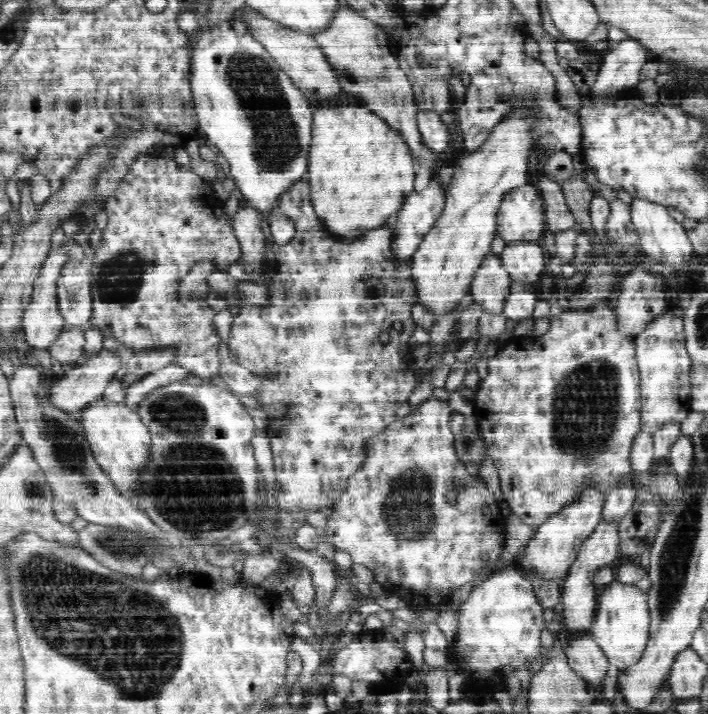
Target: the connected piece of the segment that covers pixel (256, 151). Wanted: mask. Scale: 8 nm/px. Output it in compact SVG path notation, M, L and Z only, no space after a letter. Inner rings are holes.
M233 18L210 26L197 38L191 56L191 90L200 131L216 146L222 165L226 165L232 173L235 186L247 206L265 216L276 213L279 200L296 183L304 182L304 176L309 172L315 112L308 98L288 74L280 69L245 21Z

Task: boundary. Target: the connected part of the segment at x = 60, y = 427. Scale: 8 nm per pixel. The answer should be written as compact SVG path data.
M22 352L18 359L20 364L16 364L16 369L9 380L15 415L20 423L25 444L44 472L55 500L72 506L73 511L88 522L156 532L158 526L150 520L150 516L120 495L105 470L97 463L86 438L81 411L66 412L53 402L51 395L40 396L38 387L41 382L40 375L44 371L26 352Z

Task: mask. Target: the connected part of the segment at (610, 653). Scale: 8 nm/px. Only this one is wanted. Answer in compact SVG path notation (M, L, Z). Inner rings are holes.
M616 582L601 587L599 607L590 634L614 668L624 670L640 660L648 640L648 624L646 593L634 585Z

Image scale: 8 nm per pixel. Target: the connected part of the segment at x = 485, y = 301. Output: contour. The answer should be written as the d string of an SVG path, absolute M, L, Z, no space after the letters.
M490 254L476 271L471 284L471 302L483 312L500 316L504 313L508 297L511 295L513 280L504 268L500 257Z

